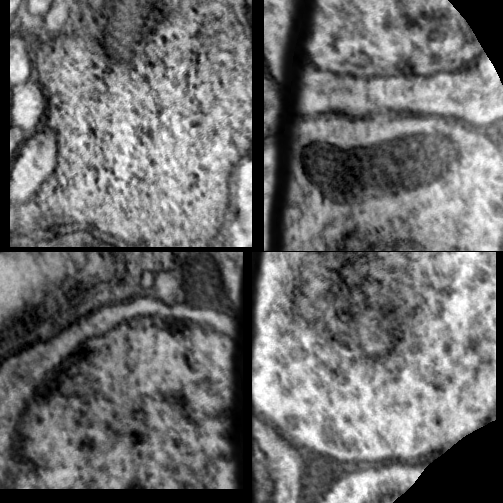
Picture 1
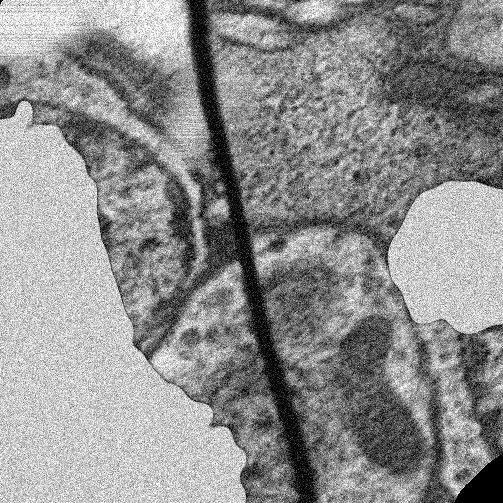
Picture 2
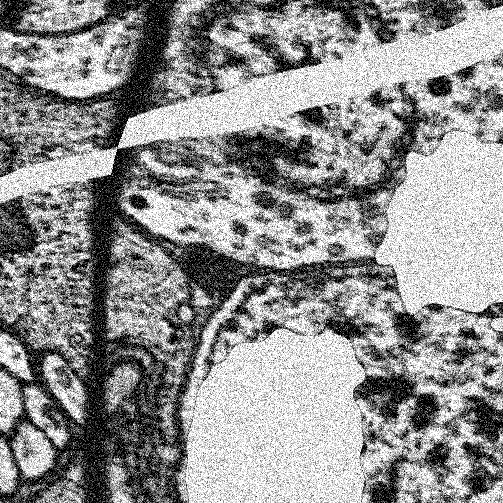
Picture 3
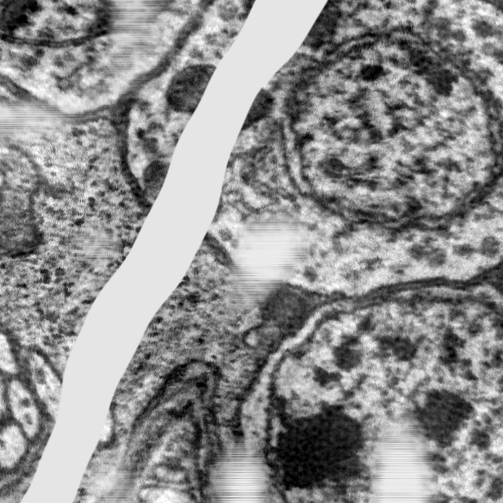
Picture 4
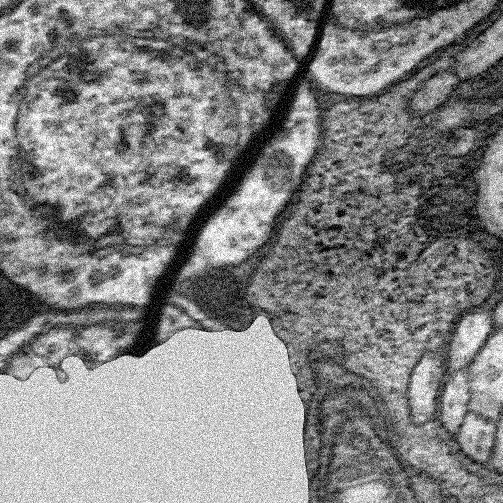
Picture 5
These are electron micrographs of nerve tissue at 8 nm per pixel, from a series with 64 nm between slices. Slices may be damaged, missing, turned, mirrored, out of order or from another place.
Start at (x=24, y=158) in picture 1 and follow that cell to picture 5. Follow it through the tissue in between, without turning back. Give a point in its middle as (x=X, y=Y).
(x=422, y=392)

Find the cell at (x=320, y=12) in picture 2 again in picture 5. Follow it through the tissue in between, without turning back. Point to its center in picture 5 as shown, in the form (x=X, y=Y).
(x=467, y=341)

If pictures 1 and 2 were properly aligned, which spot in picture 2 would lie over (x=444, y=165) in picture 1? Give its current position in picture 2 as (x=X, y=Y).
(x=386, y=460)

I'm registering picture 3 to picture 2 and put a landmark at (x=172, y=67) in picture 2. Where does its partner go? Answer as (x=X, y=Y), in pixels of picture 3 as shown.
(x=121, y=447)

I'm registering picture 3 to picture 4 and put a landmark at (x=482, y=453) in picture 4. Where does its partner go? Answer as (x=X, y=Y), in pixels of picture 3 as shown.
(x=424, y=422)

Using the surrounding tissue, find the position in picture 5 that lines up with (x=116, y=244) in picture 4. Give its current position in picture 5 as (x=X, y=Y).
(x=334, y=230)

